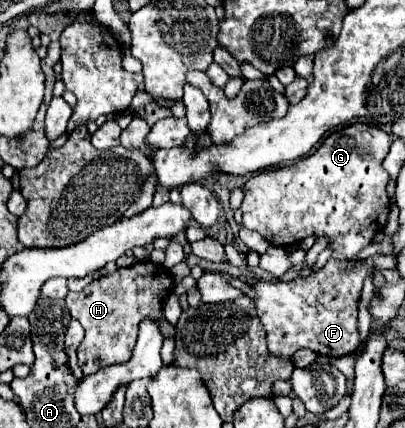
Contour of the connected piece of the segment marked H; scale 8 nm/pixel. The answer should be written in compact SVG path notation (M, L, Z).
M150 260L136 262L130 268L118 268L110 276L94 280L82 292L68 292L66 306L82 326L84 326L84 340L78 348L78 364L84 374L94 374L102 366L128 362L138 338L138 324L144 318L154 320L160 326L164 338L174 338L176 328L168 324L164 318L162 306L168 294L174 288L174 278L168 268L162 264L154 264Z

